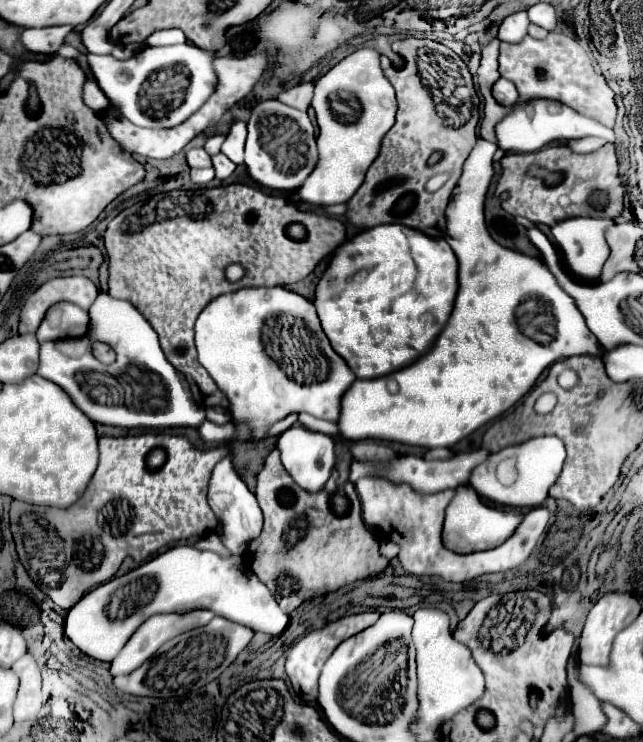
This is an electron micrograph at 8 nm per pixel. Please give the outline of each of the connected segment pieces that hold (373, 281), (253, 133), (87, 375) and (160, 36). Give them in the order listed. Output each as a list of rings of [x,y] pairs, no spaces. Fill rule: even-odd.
[[[377,225],[335,249],[333,259],[317,285],[313,303],[333,351],[347,361],[359,379],[375,379],[411,365],[413,359],[417,361],[431,349],[451,315],[457,291],[458,261],[445,239],[427,237],[405,225]]]
[[[275,99],[257,103],[251,111],[247,127],[243,121],[235,121],[221,147],[221,153],[225,153],[235,165],[243,165],[243,147],[245,147],[245,165],[249,177],[261,187],[281,193],[297,191],[301,183],[311,175],[319,159],[315,145],[315,131],[307,113],[287,107]]]
[[[99,293],[89,309],[91,325],[81,339],[41,343],[37,375],[63,387],[71,401],[93,423],[113,427],[201,427],[207,419],[205,409],[193,401],[189,383],[163,355],[157,333],[147,319],[127,301]],[[91,343],[107,343],[117,359],[111,365],[99,363],[91,353]]]
[[[163,29],[156,31],[145,39],[145,45],[177,45],[177,43],[185,43],[185,33],[181,29]]]

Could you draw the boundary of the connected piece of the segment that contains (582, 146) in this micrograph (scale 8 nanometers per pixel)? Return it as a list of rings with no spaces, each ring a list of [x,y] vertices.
[[[583,137],[583,139],[571,139],[571,141],[567,141],[567,145],[571,147],[571,151],[591,153],[591,151],[599,149],[601,145],[605,145],[605,141],[597,139],[597,137]]]

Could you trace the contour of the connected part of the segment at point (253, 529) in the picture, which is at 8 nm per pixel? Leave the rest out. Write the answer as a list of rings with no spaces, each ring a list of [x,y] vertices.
[[[231,457],[223,459],[213,469],[213,475],[209,481],[209,505],[219,519],[219,535],[221,535],[223,545],[233,555],[243,555],[247,543],[253,541],[255,537],[259,537],[261,527],[263,527],[263,515],[261,515],[261,509],[257,505],[255,495],[247,489],[247,485],[235,473],[235,469],[231,465]]]

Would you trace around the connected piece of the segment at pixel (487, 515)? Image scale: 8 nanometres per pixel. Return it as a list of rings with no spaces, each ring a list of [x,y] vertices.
[[[465,483],[455,489],[455,497],[447,505],[445,511],[445,527],[443,527],[443,545],[455,553],[475,553],[499,547],[515,533],[515,527],[523,521],[523,511],[519,509],[497,509],[479,501],[477,491]]]

